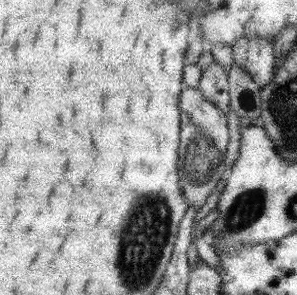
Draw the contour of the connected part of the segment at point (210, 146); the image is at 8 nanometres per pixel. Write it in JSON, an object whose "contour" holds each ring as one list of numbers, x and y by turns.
{"contour":[[188,87,182,93,183,145,181,147,180,171,186,200,192,206,204,207,208,197,212,197,218,183,224,179,228,165,228,145,230,145,230,125,228,115,222,108,199,89]]}

